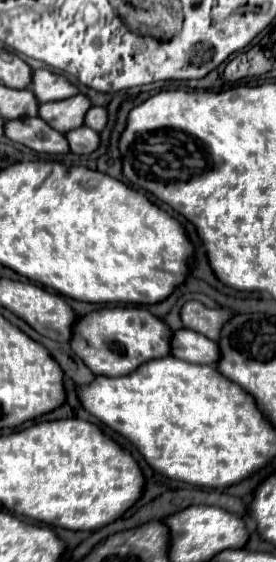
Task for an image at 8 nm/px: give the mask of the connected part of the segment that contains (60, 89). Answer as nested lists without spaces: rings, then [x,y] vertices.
[[[36,69],[32,71],[30,91],[38,99],[38,103],[46,103],[46,101],[60,101],[72,97],[78,93],[78,87],[68,83],[62,75],[54,75],[46,69]]]

